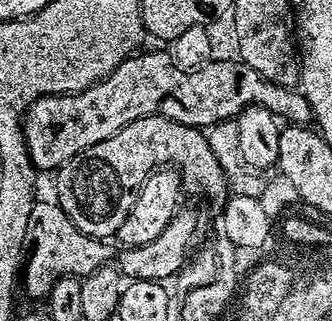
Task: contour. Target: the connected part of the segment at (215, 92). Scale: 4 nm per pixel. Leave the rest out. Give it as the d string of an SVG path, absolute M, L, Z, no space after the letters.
M168 51L143 52L127 57L110 76L82 92L41 96L24 109L25 145L34 169L50 173L60 170L83 150L107 142L123 126L148 116L171 118L192 128L208 130L215 124L232 121L245 107L261 104L277 118L294 125L305 126L313 120L304 92L267 82L240 60L212 59L190 70L173 63Z

